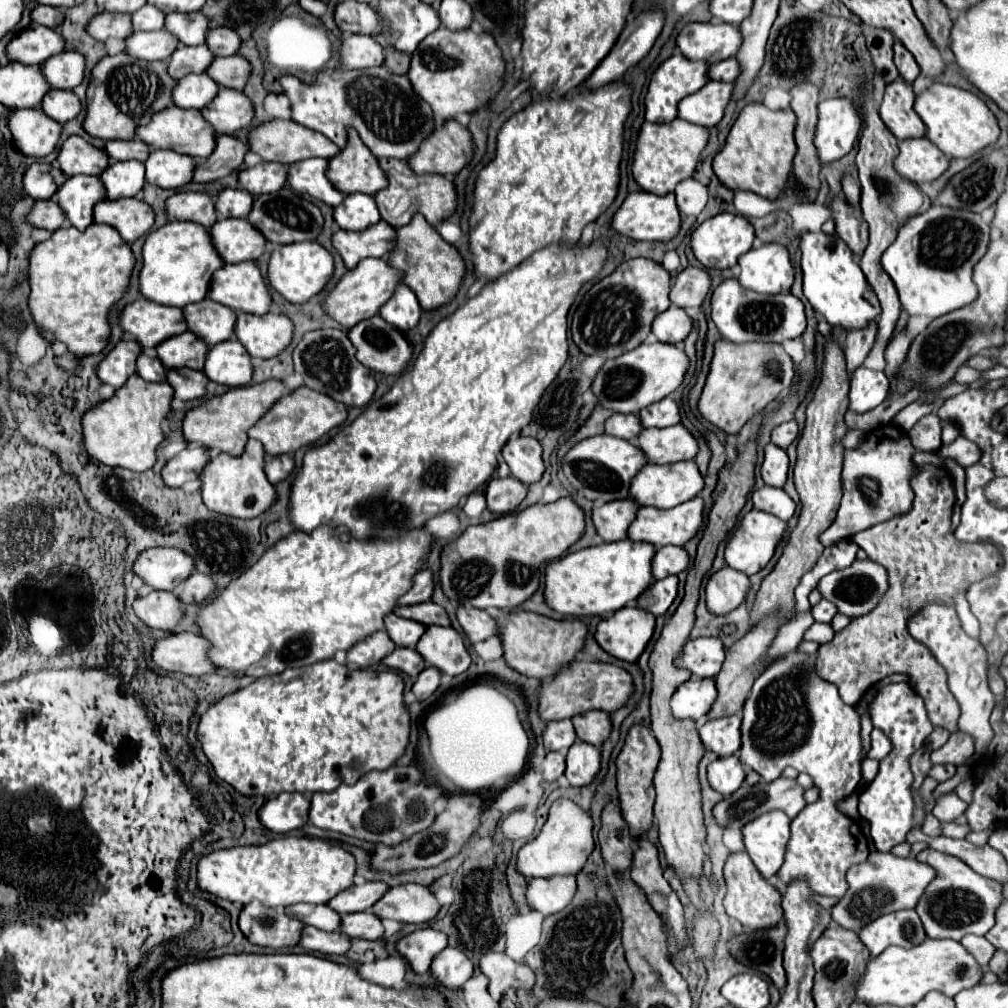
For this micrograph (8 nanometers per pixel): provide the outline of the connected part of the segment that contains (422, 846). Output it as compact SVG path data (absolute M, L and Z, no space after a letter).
M461 793L461 795L451 795L449 803L445 807L445 811L441 815L437 815L435 823L421 831L415 833L411 839L387 847L387 845L377 845L375 853L373 853L373 861L371 865L375 869L387 869L389 873L401 873L401 871L409 871L409 869L423 869L423 867L435 867L451 857L455 857L465 843L471 839L471 835L479 829L481 825L481 797L475 793Z

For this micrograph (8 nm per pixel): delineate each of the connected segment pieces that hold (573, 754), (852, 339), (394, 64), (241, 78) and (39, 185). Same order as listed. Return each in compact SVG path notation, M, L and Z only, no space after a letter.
M575 741L567 753L567 771L565 777L569 779L571 787L589 785L601 769L601 753L597 747Z
M875 323L865 327L865 329L853 329L853 331L847 331L847 337L845 341L841 341L841 349L845 353L845 363L847 363L847 373L849 377L853 375L853 371L857 367L863 365L867 353L871 351L873 343L875 343L875 333L877 333L877 327Z
M385 49L385 67L395 75L407 75L411 65L411 55L401 53L397 49Z
M231 55L231 57L215 57L211 67L207 69L207 75L219 83L221 87L231 87L231 89L243 89L249 81L249 61L241 55Z
M33 163L27 169L27 173L23 177L23 189L33 199L51 199L53 193L57 193L61 181L57 179L57 183L55 183L49 169L51 169L51 165L47 165L47 163Z

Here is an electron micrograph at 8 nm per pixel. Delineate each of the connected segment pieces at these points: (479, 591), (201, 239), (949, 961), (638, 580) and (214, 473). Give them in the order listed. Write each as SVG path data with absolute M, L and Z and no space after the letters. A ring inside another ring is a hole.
M563 497L549 505L535 503L519 513L509 513L509 515L503 515L489 523L471 525L463 531L463 535L459 539L445 545L445 549L441 553L441 575L439 577L441 577L443 593L451 601L471 605L477 609L487 609L487 607L515 609L539 589L541 565L561 557L573 543L577 543L581 539L583 531L585 531L583 509L571 497Z
M171 221L157 231L151 231L143 245L143 269L139 275L139 289L143 297L173 307L185 307L207 297L211 277L221 269L223 261L209 245L209 229L197 223Z
M925 939L911 949L889 947L881 957L873 957L867 963L863 981L857 985L857 1001L867 1005L893 1003L893 1005L917 1005L929 991L941 991L947 997L957 995L963 989L971 989L983 977L981 965L959 941L953 939Z
M629 539L567 553L563 559L547 565L545 601L551 609L571 617L611 615L613 611L625 607L629 601L635 601L647 587L653 585L653 575L649 569L653 553L653 545ZM575 589L581 589L581 593L575 593Z
M249 439L245 453L241 457L233 457L227 453L219 453L213 457L201 473L201 493L203 503L221 515L253 519L273 505L277 493L275 487L265 477L265 449L257 439Z

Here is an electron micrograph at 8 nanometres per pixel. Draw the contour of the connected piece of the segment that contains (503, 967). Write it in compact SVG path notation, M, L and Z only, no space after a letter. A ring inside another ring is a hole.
M485 953L481 957L481 971L489 977L489 993L495 1001L509 991L525 989L531 991L535 987L535 973L523 965L515 963L507 953Z

